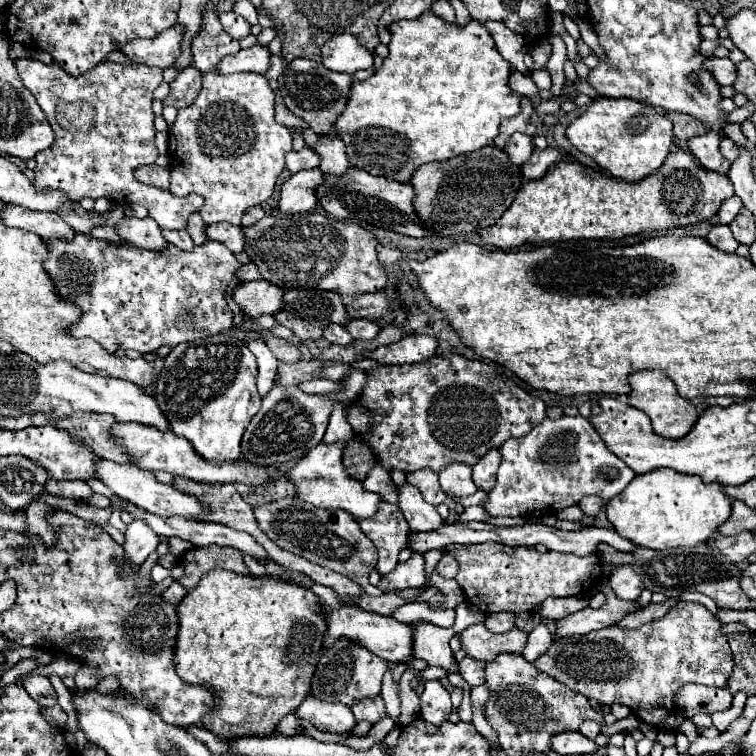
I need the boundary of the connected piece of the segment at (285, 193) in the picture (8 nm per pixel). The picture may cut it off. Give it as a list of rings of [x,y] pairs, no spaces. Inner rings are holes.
[[[318,168],[292,174],[280,186],[278,210],[282,214],[306,214],[314,210],[314,206],[318,204],[314,188],[322,182],[322,178],[324,174]]]

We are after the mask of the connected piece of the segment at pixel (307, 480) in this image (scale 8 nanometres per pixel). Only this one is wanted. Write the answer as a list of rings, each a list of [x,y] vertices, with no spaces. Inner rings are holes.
[[[342,442],[336,444],[318,444],[314,448],[310,448],[306,452],[306,456],[302,456],[302,460],[296,462],[296,466],[292,466],[286,472],[286,478],[296,486],[296,496],[312,506],[318,508],[340,508],[346,510],[348,514],[356,516],[356,518],[368,518],[374,516],[378,510],[378,504],[382,502],[380,494],[374,492],[366,492],[362,488],[362,482],[352,480],[342,466]]]

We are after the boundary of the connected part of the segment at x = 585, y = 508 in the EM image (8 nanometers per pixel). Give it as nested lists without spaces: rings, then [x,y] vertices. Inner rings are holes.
[[[584,496],[580,502],[578,502],[580,510],[586,514],[586,516],[596,516],[598,510],[604,506],[604,500],[598,498],[598,496]]]

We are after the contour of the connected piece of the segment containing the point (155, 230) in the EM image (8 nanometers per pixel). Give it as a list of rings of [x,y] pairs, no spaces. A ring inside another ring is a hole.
[[[150,216],[142,218],[142,220],[140,218],[124,218],[118,224],[118,234],[124,242],[134,244],[136,248],[162,250],[162,246],[166,246],[160,226]]]

